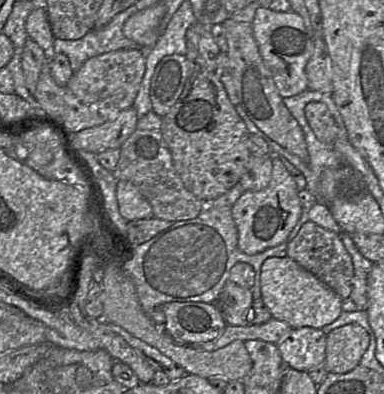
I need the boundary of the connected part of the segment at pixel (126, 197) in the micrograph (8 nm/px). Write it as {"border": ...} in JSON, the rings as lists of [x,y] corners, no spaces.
{"border":[[[124,180],[117,181],[116,198],[119,213],[128,222],[154,217],[149,202],[134,184]]]}

